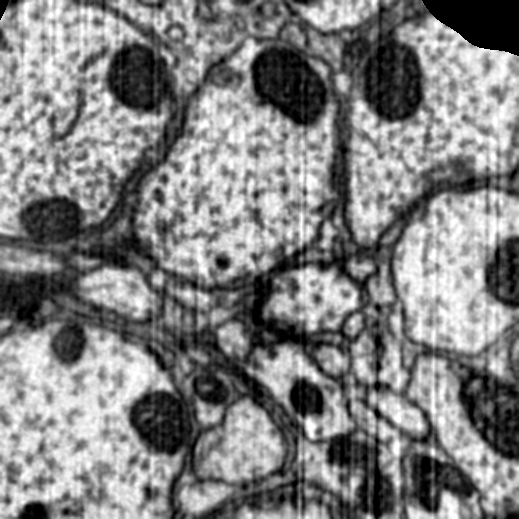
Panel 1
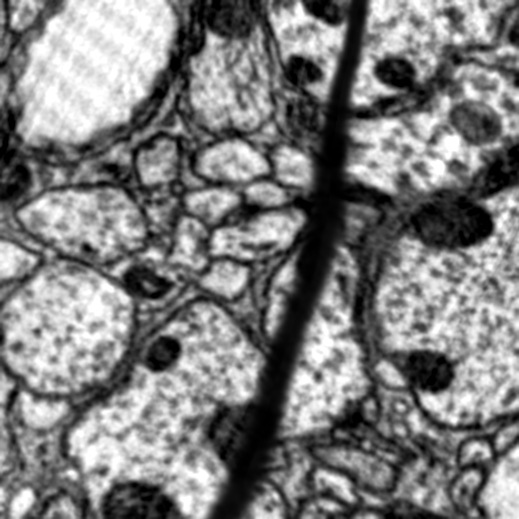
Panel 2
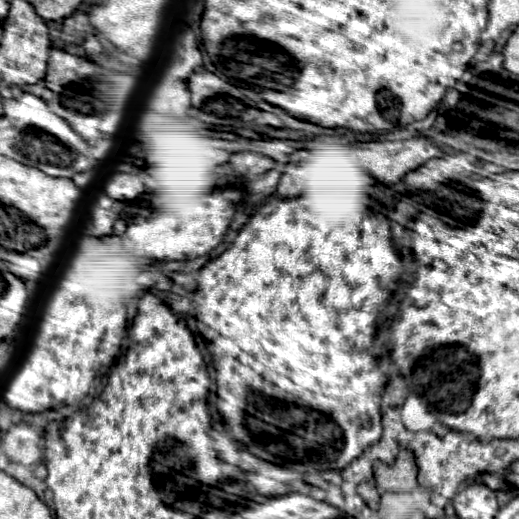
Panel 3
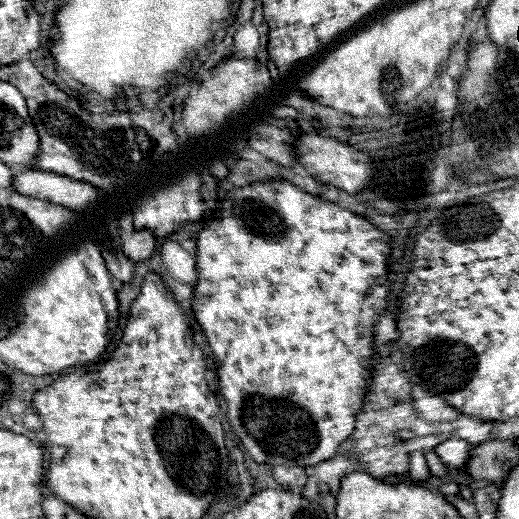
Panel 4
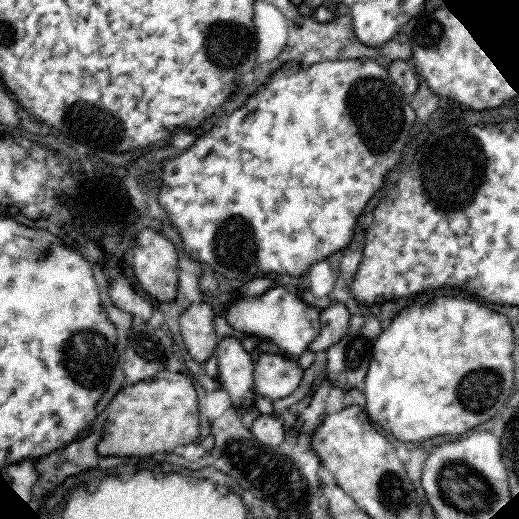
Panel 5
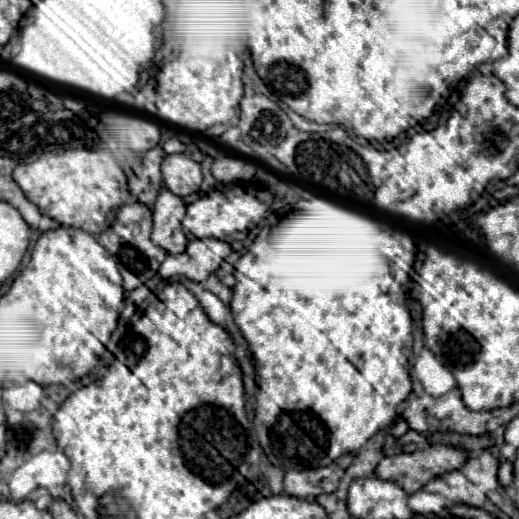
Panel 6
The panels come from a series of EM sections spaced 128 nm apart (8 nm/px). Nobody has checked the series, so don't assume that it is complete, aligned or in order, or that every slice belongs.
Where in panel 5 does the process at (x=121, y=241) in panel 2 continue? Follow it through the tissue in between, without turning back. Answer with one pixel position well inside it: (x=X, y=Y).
(x=363, y=462)

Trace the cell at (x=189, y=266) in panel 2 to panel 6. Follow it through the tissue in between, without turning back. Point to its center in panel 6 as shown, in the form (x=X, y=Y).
(x=170, y=210)

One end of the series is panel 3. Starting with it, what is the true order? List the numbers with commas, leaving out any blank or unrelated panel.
3, 1, 4, 5, 6, 2

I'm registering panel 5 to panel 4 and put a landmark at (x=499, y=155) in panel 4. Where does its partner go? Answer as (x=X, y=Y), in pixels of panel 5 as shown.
(x=21, y=138)

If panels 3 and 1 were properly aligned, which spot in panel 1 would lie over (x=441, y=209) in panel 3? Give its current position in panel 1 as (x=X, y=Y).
(x=72, y=223)

